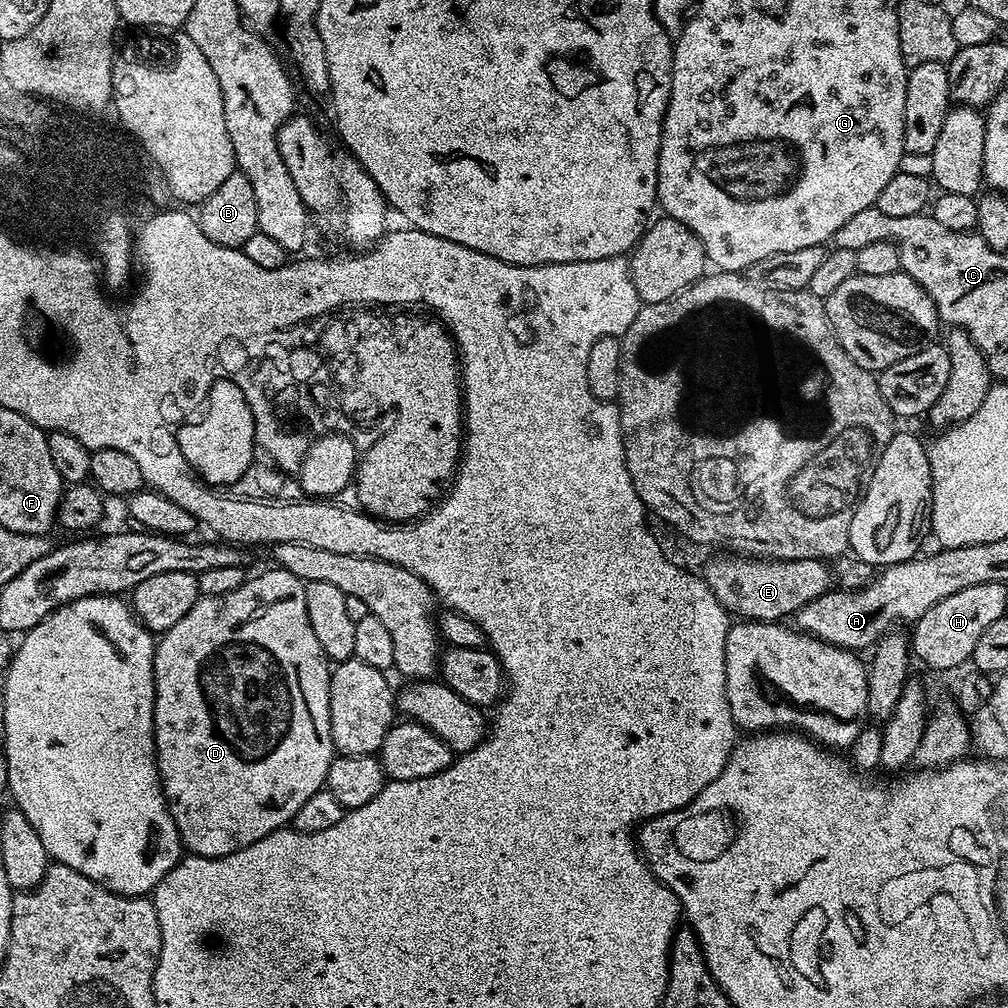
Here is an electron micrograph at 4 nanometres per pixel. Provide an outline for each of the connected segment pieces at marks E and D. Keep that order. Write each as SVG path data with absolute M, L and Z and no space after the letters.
M743 554L720 555L724 556L712 556L705 562L702 578L710 586L714 598L718 598L721 606L736 618L780 622L785 618L795 617L796 612L802 610L802 606L814 602L834 584L833 569L823 560L770 560Z
M269 567L269 572L264 572L261 576L245 579L238 590L230 590L230 594L221 596L201 596L194 606L190 606L190 611L186 613L186 618L181 618L179 622L174 622L170 630L166 630L156 641L156 653L154 654L154 730L156 731L156 765L160 771L160 785L164 788L164 797L168 803L170 814L174 818L174 826L178 826L180 843L191 855L194 856L225 856L234 854L234 850L242 850L250 846L250 842L258 842L258 838L266 838L266 834L277 832L279 828L285 827L291 821L294 814L298 814L302 802L310 798L310 794L321 791L325 787L324 779L330 770L330 762L334 755L332 739L330 738L330 694L328 693L328 677L330 675L330 661L325 656L322 646L318 646L318 637L314 635L314 629L310 627L310 614L306 614L306 590L305 581L299 580L294 574L290 574L285 568Z

